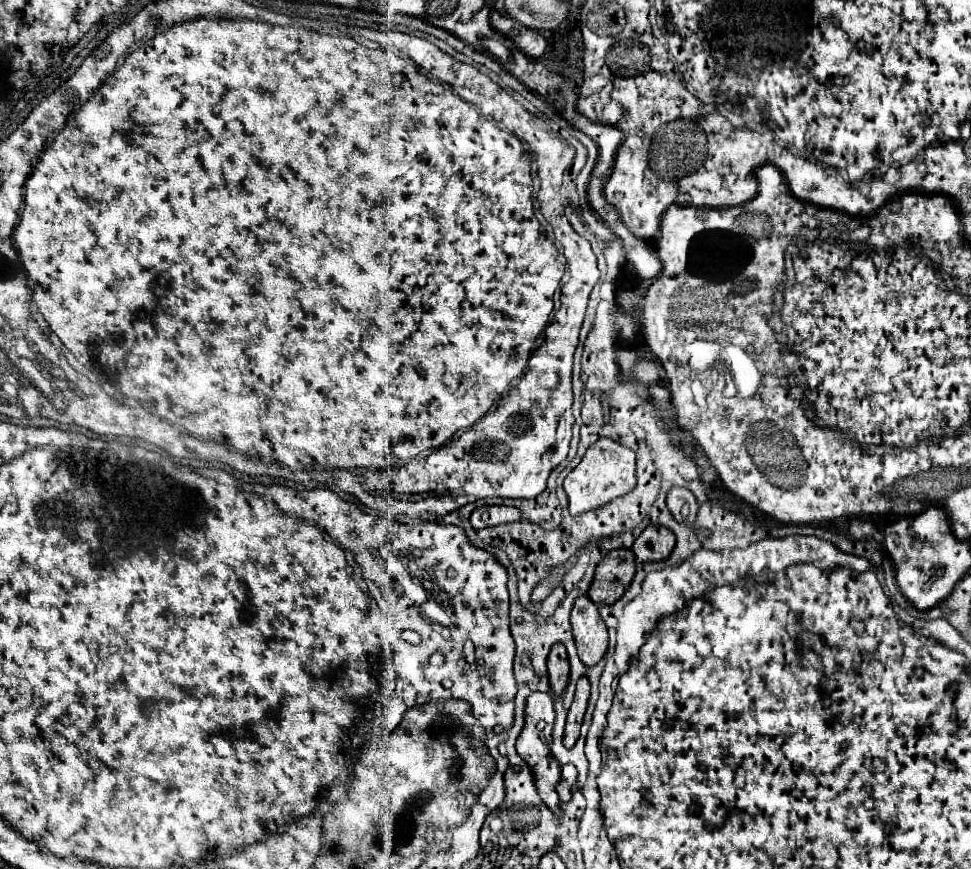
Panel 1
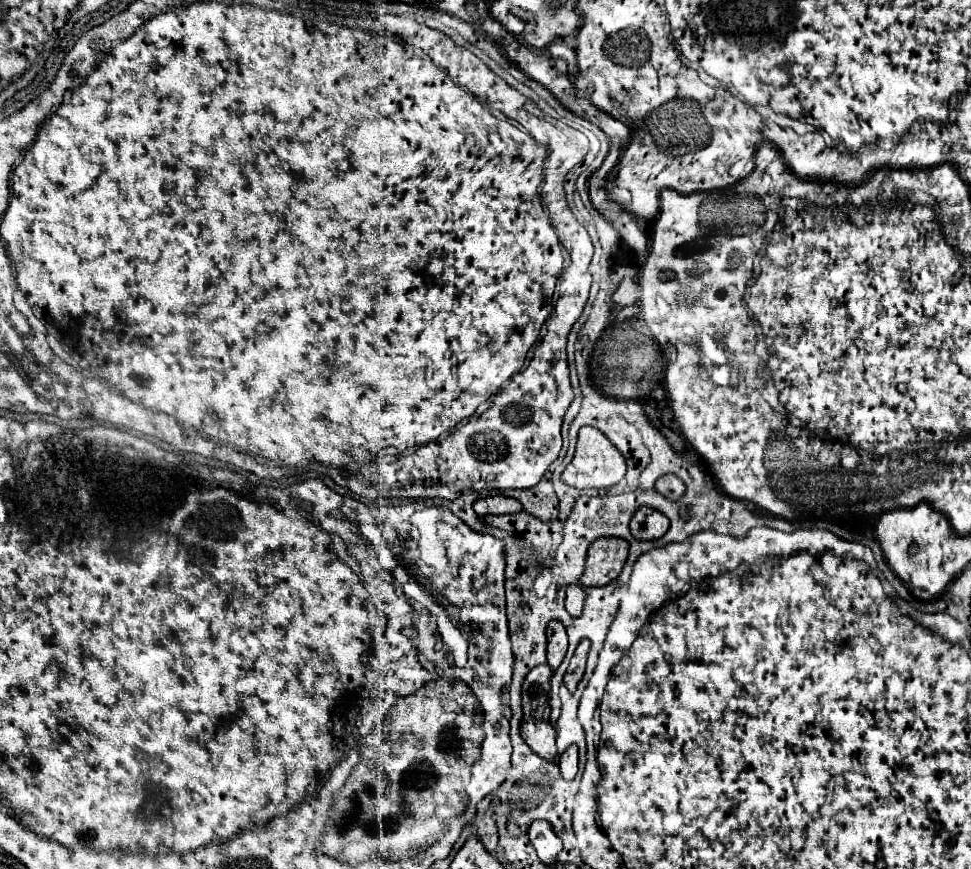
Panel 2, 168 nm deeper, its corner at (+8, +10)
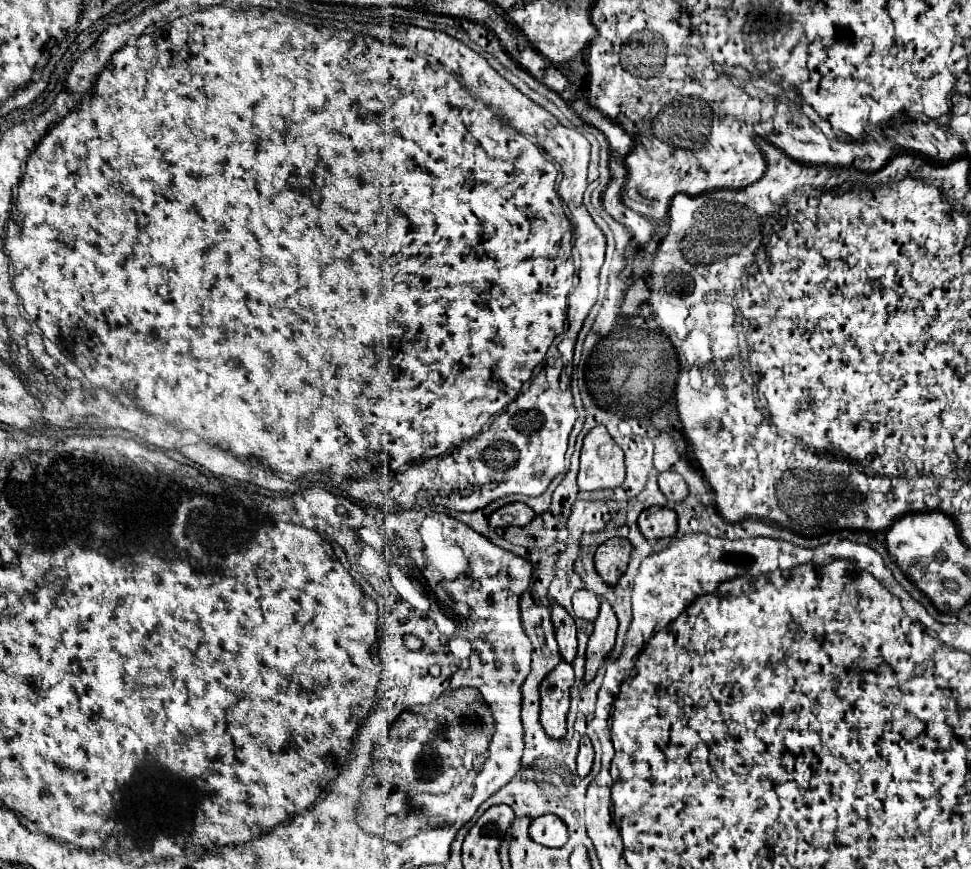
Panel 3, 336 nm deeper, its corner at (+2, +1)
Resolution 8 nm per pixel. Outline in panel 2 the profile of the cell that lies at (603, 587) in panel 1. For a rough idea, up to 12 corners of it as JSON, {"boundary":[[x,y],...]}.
{"boundary":[[621,537],[589,545],[583,587],[619,577],[629,555]]}

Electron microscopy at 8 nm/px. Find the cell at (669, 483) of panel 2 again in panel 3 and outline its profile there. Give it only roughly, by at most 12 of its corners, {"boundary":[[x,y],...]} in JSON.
{"boundary":[[661,472],[659,488],[671,504],[683,502],[687,484],[677,472]]}

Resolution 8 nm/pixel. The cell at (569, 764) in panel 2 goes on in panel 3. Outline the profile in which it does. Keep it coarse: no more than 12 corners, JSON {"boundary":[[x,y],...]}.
{"boundary":[[583,738],[577,754],[577,774],[585,778],[593,764],[593,746]]}

